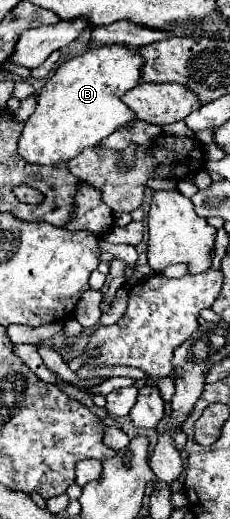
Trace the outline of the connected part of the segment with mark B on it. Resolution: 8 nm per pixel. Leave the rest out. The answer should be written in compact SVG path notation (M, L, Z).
M99 46L99 48L87 50L85 54L77 58L63 62L37 96L37 108L27 118L19 138L19 148L17 148L19 156L31 164L69 162L71 158L81 154L85 148L97 146L103 138L107 138L125 122L131 122L135 114L121 102L121 96L139 84L141 62L143 62L141 56L135 50L125 46Z

